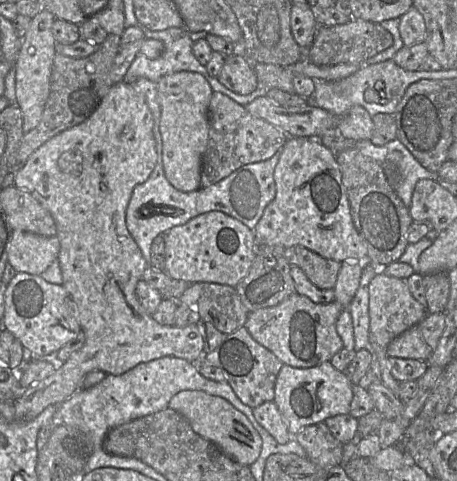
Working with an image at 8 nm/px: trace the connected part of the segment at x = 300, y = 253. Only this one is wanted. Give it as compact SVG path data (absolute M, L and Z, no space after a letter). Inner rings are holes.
M301 246L285 248L283 256L291 266L299 267L319 289L334 288L341 262L323 258Z

